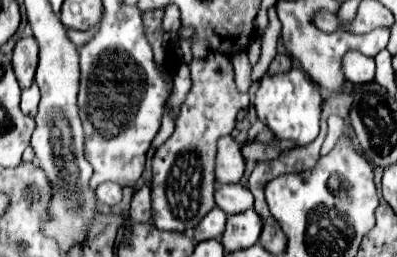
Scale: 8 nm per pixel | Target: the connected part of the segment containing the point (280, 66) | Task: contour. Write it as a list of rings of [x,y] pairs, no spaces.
[[[281,53],[281,55],[275,55],[275,59],[271,61],[269,65],[269,75],[275,75],[275,73],[285,73],[291,69],[291,55],[289,53]]]

